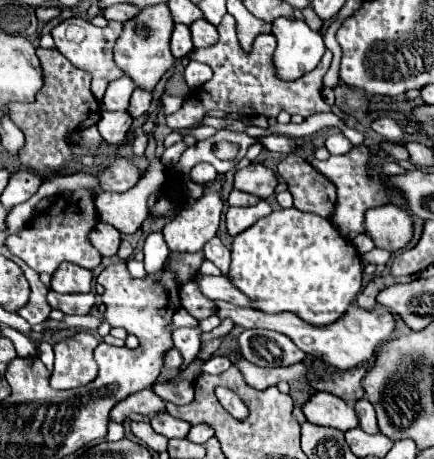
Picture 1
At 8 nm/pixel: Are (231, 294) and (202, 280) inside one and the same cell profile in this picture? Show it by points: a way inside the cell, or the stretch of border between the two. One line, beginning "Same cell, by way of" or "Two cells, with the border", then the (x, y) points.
Same cell, by way of (217, 291)

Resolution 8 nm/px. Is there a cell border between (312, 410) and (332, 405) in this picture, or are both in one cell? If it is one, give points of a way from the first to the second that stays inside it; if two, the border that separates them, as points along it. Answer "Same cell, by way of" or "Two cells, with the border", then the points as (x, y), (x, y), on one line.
Same cell, by way of (322, 409)

